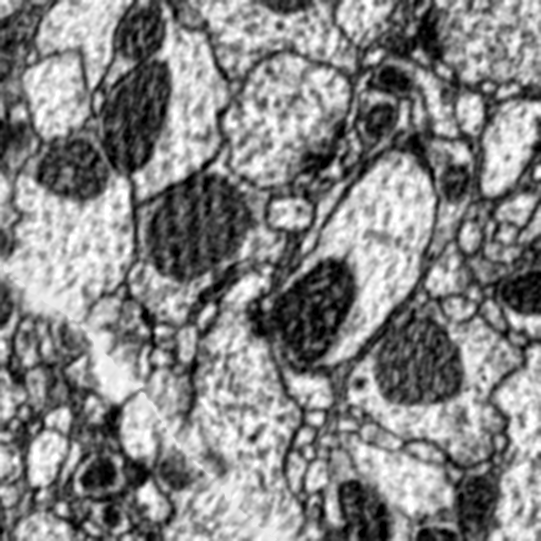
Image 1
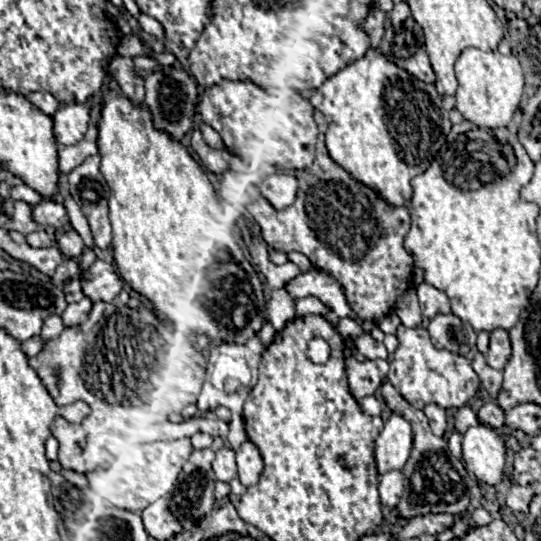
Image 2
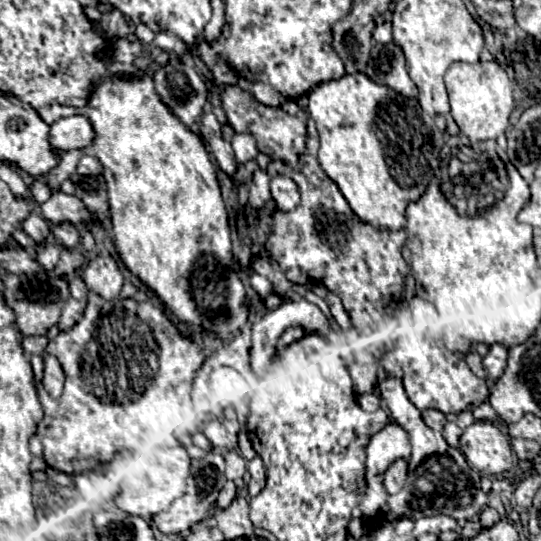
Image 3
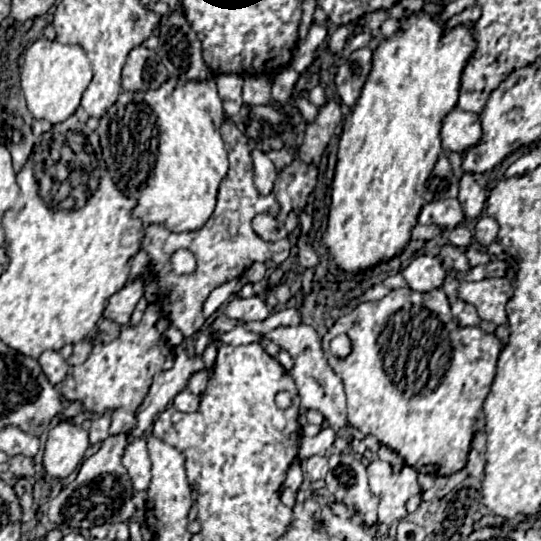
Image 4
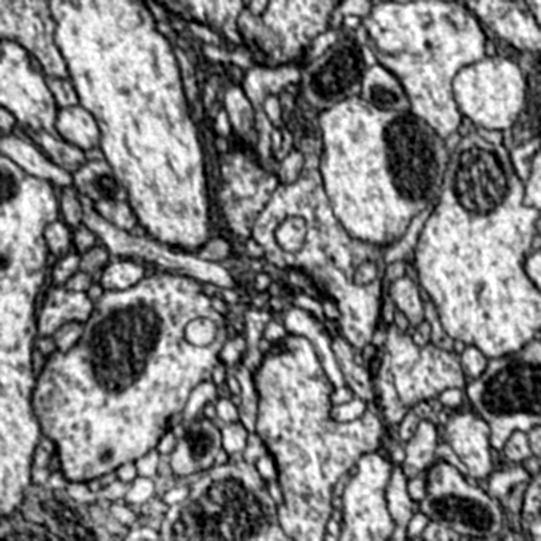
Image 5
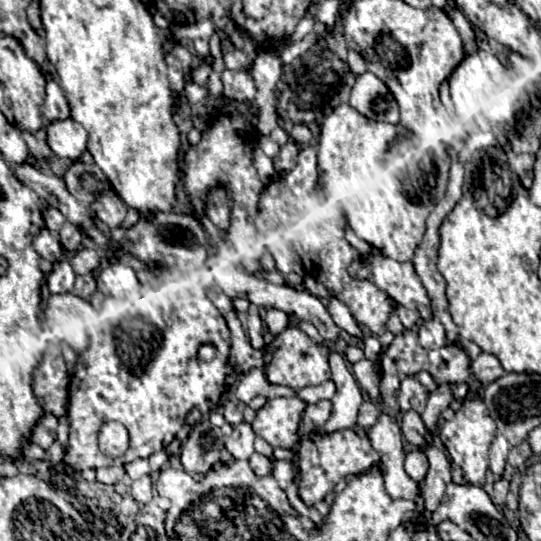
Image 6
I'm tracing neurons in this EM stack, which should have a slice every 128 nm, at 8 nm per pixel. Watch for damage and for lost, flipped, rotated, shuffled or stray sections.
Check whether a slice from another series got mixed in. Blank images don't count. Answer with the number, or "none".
none

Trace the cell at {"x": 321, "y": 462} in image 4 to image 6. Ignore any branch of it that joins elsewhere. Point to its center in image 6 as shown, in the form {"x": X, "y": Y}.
{"x": 240, "y": 444}

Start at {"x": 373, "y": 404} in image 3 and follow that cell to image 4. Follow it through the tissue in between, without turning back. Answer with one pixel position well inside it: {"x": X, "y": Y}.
{"x": 186, "y": 402}

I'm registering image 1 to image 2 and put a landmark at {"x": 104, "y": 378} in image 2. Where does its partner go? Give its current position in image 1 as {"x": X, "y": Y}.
{"x": 437, "y": 377}

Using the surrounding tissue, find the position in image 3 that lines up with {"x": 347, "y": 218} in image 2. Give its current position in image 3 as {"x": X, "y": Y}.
{"x": 344, "y": 227}

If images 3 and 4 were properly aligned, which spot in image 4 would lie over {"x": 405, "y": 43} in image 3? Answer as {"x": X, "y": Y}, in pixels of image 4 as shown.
{"x": 121, "y": 31}

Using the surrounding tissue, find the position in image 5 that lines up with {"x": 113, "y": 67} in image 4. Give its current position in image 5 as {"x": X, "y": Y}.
{"x": 424, "y": 80}

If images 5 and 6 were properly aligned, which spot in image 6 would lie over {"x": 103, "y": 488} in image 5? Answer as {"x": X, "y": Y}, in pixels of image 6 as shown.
{"x": 111, "y": 477}

